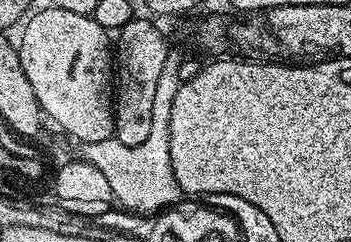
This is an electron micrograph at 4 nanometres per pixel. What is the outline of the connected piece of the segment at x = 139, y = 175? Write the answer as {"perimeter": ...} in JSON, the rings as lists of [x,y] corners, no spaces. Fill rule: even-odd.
{"perimeter":[[[154,116],[147,140],[143,140],[143,144],[138,146],[128,146],[117,141],[116,137],[105,136],[100,140],[84,143],[80,149],[80,161],[89,162],[95,168],[99,168],[99,172],[103,172],[107,184],[111,186],[116,205],[126,211],[140,215],[155,215],[172,207],[182,197],[183,191],[177,185],[171,168],[169,123],[164,117]]]}

